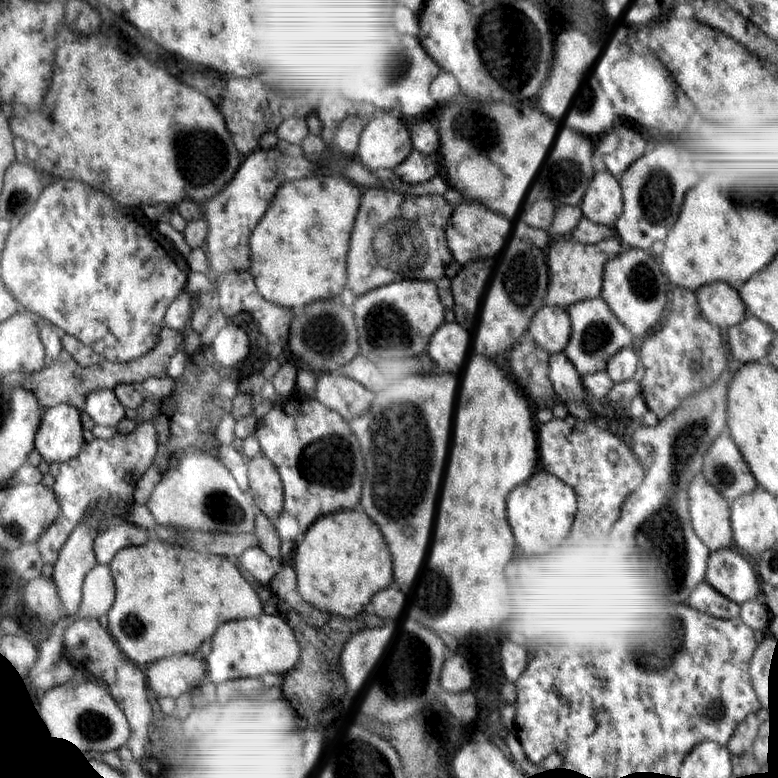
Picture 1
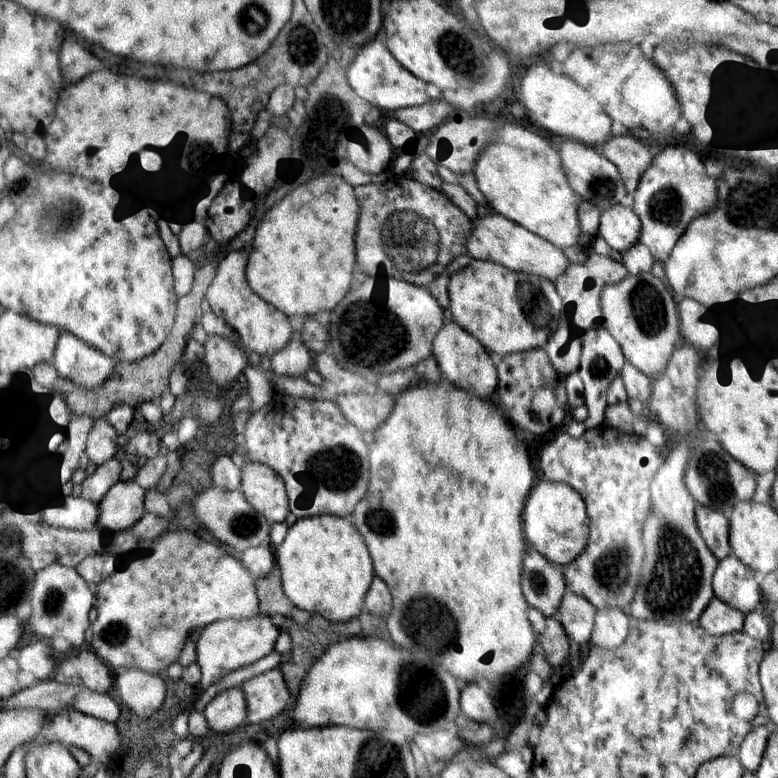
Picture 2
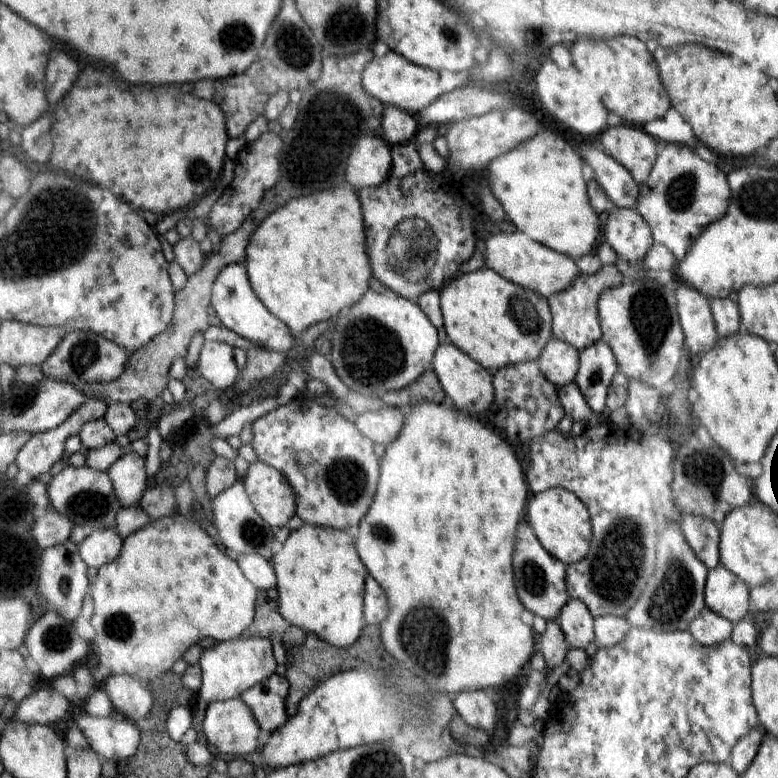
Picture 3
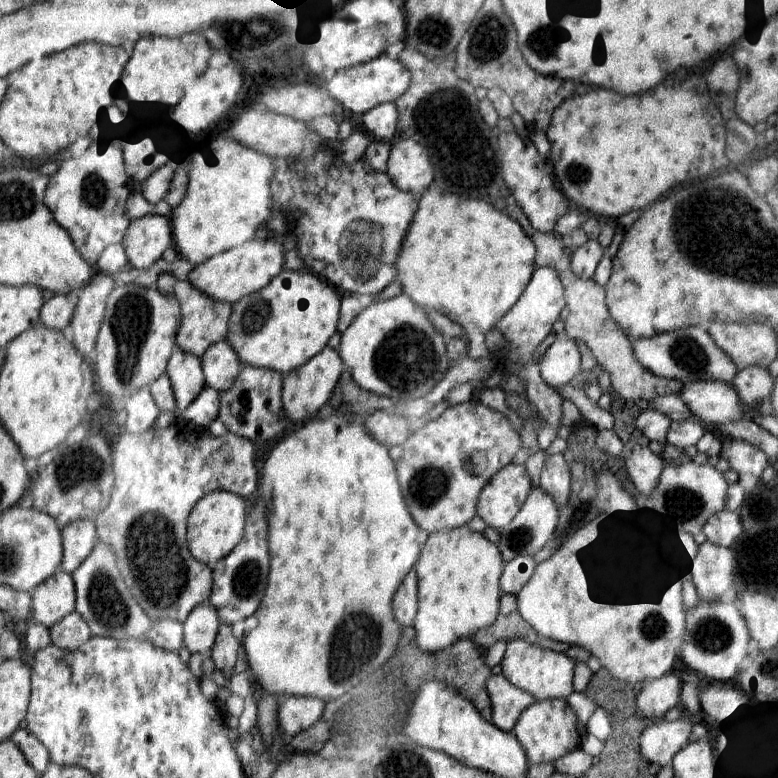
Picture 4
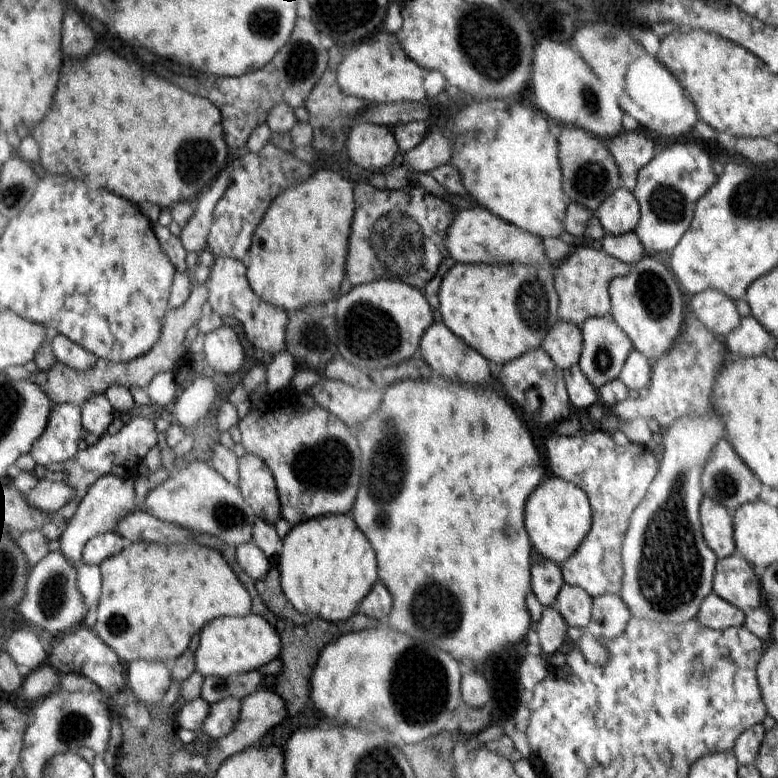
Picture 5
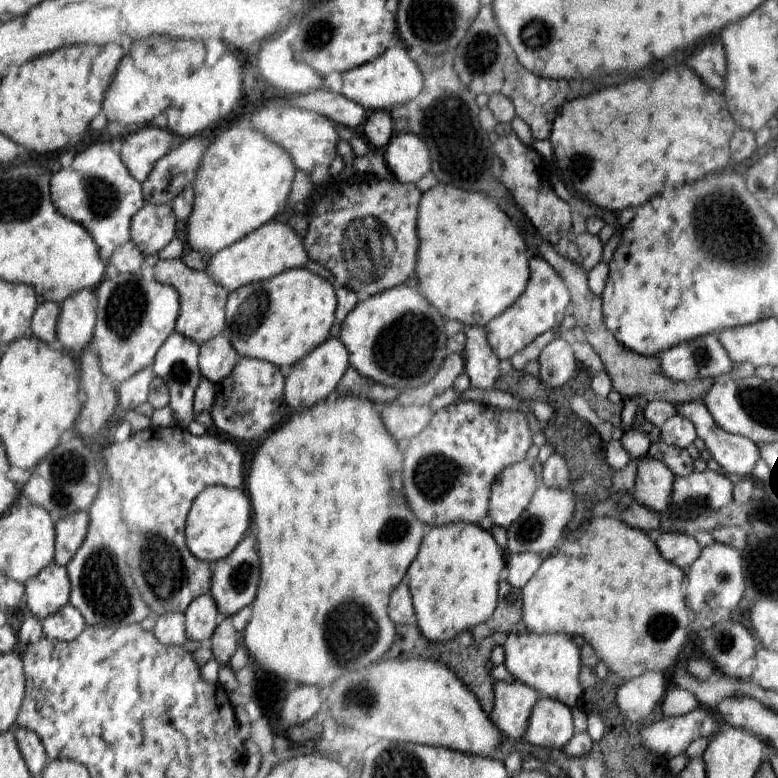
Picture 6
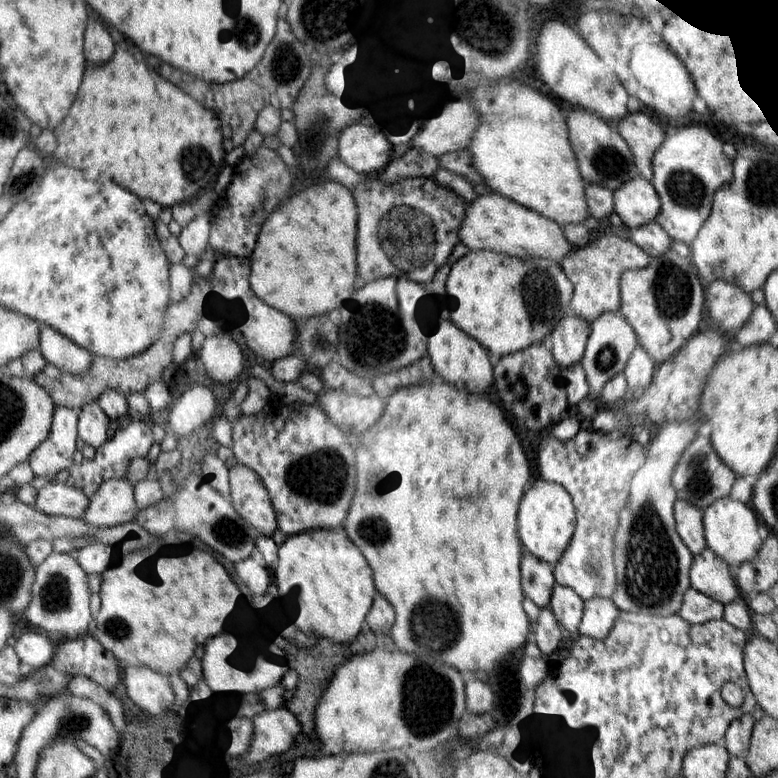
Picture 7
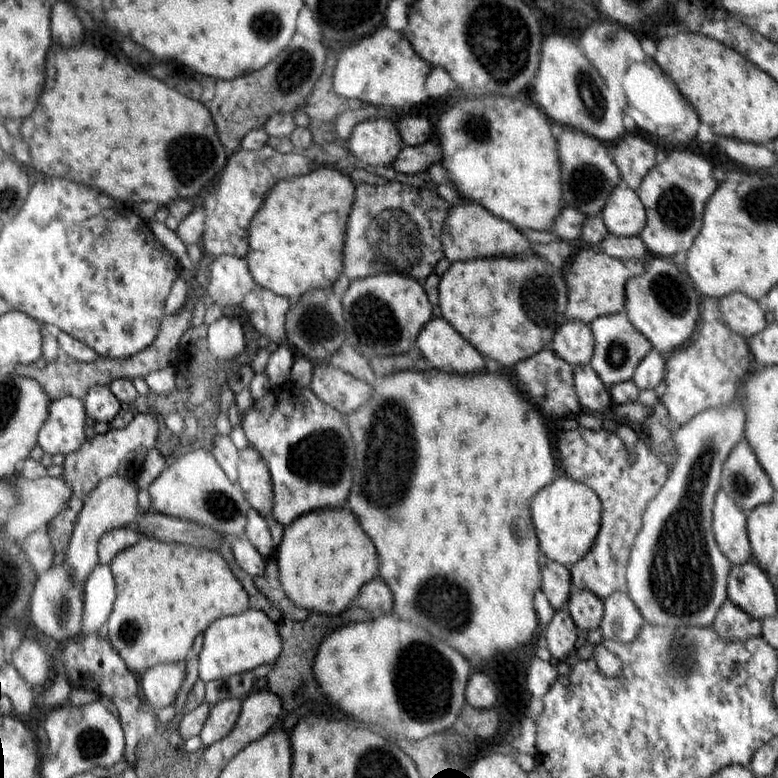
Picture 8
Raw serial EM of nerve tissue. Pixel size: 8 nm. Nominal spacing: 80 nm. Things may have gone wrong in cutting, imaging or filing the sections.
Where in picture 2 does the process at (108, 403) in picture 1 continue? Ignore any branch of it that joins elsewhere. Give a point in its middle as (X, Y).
(102, 444)

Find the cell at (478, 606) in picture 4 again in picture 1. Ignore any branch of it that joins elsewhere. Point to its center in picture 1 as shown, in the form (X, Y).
(345, 561)

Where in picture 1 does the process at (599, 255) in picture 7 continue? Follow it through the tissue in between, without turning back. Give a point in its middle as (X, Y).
(576, 270)

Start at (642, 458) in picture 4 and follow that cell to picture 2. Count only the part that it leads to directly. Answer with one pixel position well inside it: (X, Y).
(122, 509)

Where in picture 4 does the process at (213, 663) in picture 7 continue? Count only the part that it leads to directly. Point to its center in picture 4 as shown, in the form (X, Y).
(546, 676)

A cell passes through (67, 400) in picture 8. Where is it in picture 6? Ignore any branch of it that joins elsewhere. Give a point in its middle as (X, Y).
(735, 455)

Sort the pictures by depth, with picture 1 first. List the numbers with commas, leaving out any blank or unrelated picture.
1, 8, 5, 7, 2, 6, 3, 4

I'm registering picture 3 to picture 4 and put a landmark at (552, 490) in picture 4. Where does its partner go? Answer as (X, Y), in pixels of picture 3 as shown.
(225, 490)

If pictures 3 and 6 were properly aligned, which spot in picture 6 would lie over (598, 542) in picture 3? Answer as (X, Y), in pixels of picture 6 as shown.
(179, 542)

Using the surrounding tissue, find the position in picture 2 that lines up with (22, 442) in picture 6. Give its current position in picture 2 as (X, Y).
(752, 441)

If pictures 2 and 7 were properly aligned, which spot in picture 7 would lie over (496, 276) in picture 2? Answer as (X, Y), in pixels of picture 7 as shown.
(497, 269)

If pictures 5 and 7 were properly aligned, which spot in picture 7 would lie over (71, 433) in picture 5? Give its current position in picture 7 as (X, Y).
(68, 439)

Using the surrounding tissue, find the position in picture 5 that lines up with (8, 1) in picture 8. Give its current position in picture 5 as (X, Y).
(19, 0)

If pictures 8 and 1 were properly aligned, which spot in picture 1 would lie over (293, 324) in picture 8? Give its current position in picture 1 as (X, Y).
(298, 337)

